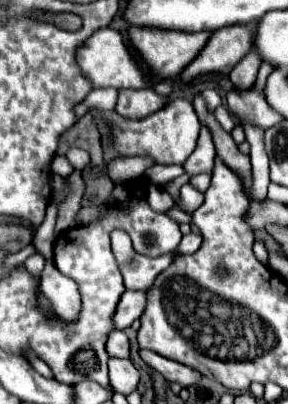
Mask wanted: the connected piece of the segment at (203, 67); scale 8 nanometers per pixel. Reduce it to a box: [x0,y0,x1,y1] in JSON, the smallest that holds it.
[182,26,252,82]

